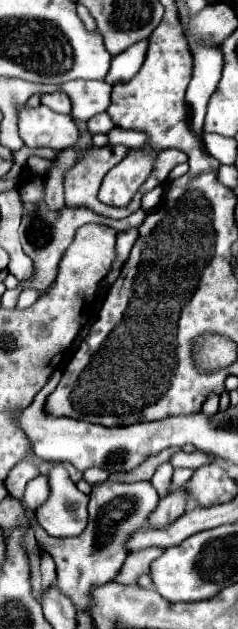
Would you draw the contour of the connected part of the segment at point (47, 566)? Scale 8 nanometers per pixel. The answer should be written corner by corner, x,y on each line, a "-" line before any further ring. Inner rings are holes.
46,554
46,556
42,556
42,592
46,592
48,588
52,588
54,584
56,584
54,560

